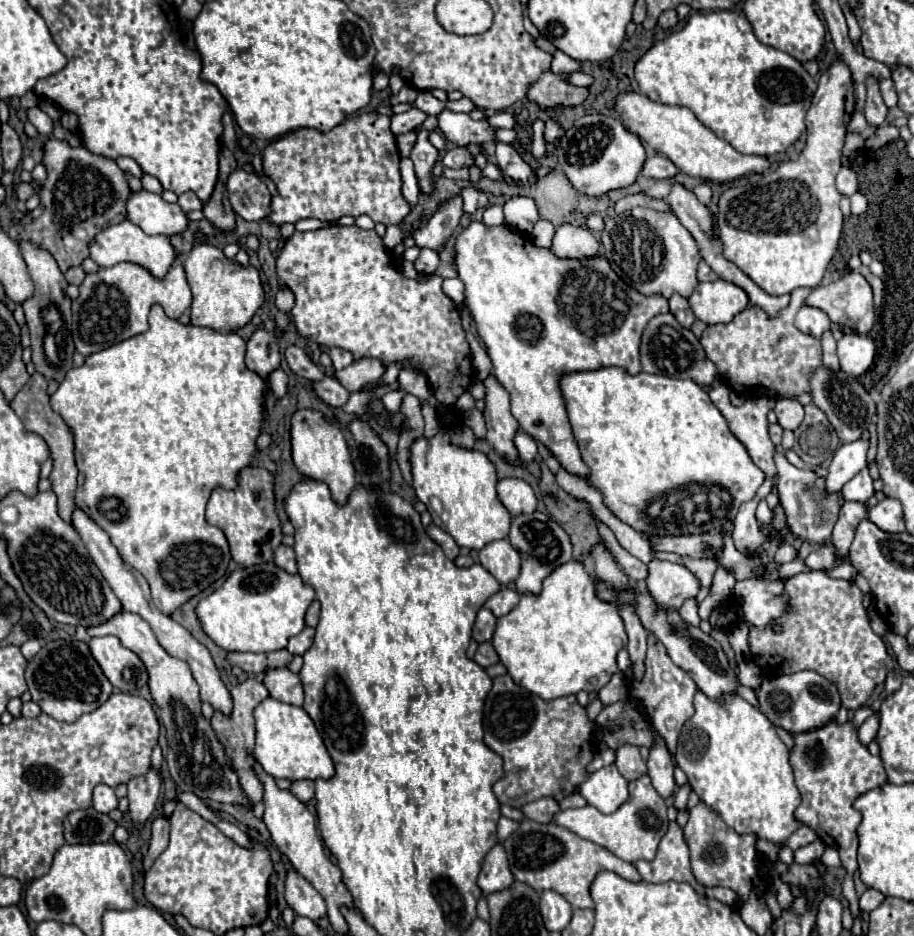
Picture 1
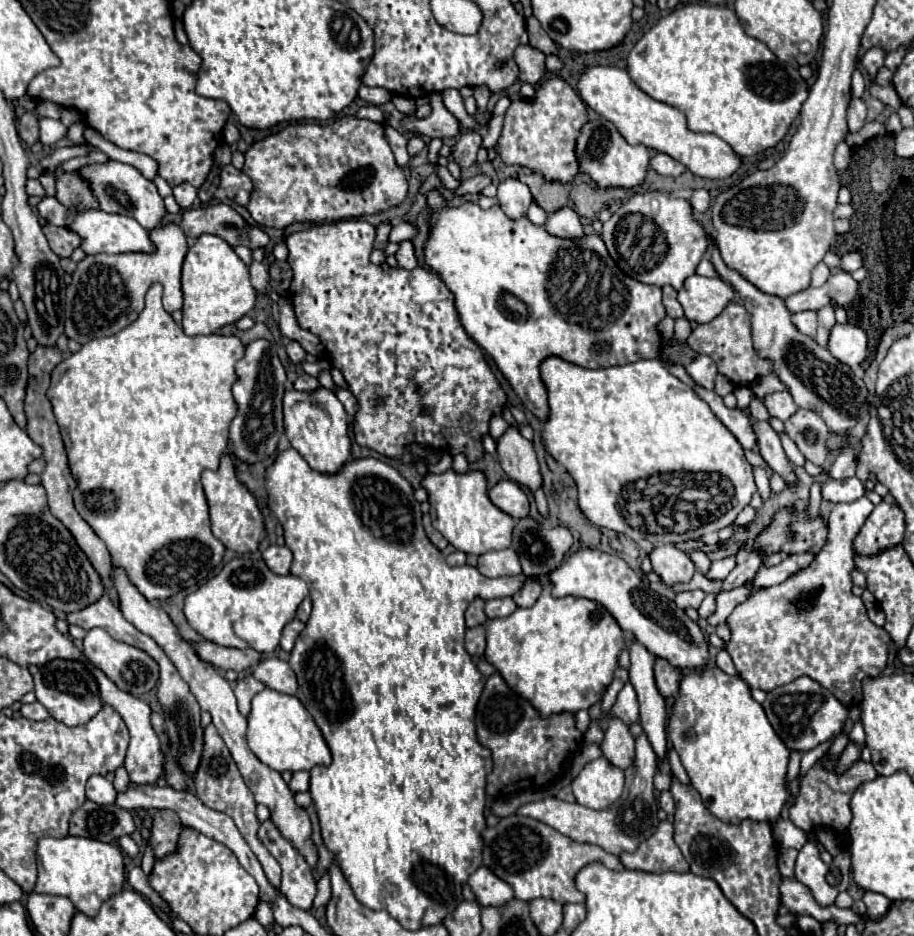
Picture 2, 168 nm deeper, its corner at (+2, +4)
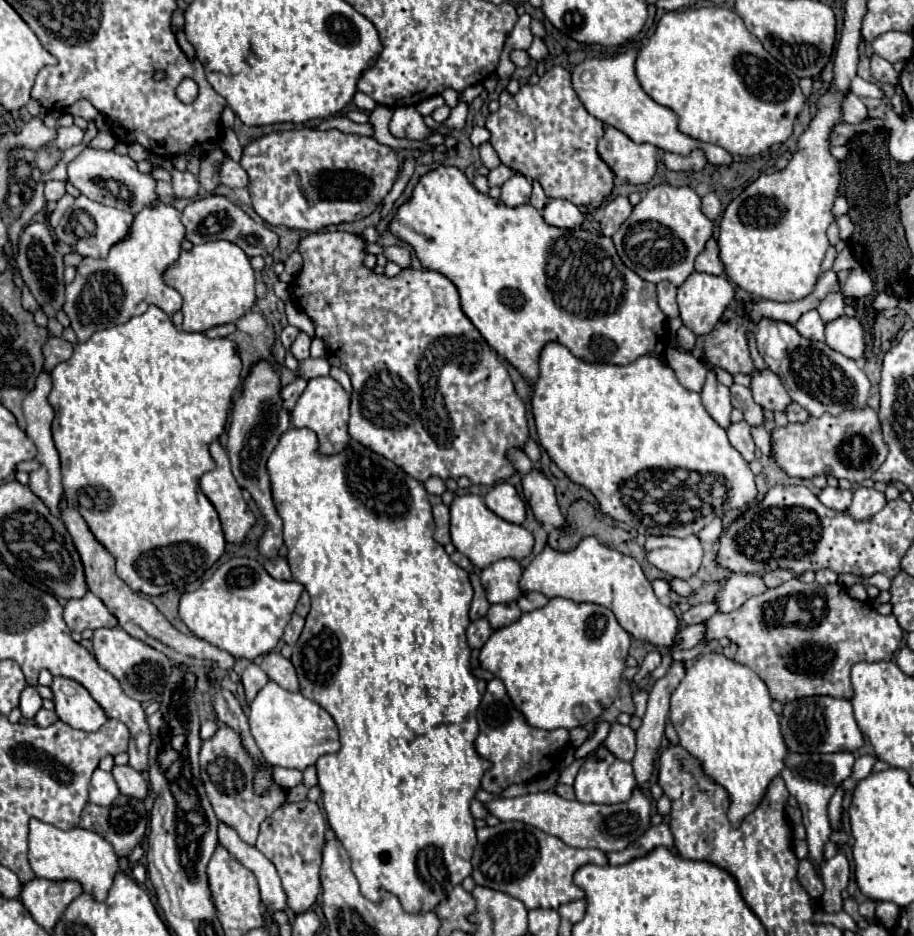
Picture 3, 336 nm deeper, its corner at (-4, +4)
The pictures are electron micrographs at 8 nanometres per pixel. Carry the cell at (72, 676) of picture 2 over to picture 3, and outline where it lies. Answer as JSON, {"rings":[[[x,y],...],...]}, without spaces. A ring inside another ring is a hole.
{"rings":[[[56,676],[50,688],[54,694],[54,706],[58,718],[70,724],[72,728],[94,732],[108,720],[100,704],[76,680]]]}

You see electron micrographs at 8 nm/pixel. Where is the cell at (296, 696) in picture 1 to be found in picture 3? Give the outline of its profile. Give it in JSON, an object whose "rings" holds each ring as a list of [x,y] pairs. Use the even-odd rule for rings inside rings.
{"rings":[[[278,652],[266,654],[260,666],[262,666],[262,670],[268,674],[268,678],[274,680],[274,682],[276,682],[278,686],[282,686],[284,690],[290,690],[290,692],[298,692],[298,690],[300,690],[292,662],[286,660],[284,656],[280,656]]]}

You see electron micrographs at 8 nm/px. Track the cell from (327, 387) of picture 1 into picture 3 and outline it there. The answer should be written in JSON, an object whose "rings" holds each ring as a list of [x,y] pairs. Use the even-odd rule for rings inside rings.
{"rings":[[[298,376],[298,378],[294,378],[294,382],[292,382],[292,384],[288,384],[288,386],[284,388],[284,406],[286,406],[288,410],[292,410],[292,408],[294,408],[296,400],[302,396],[302,392],[304,392],[306,384],[308,384],[308,380]]]}

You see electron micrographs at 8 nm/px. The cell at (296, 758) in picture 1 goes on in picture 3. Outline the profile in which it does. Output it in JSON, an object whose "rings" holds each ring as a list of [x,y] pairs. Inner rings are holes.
{"rings":[[[268,682],[254,702],[250,704],[250,730],[262,750],[264,758],[272,766],[306,770],[314,766],[324,754],[336,754],[340,750],[338,730],[332,716],[322,710],[316,702],[304,698],[300,692],[288,692],[276,682]]]}

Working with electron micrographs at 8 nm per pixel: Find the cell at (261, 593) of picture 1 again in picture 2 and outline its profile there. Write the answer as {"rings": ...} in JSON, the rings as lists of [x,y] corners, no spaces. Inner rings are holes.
{"rings":[[[240,556],[240,558],[232,558],[230,562],[226,562],[224,568],[214,578],[210,578],[196,592],[186,596],[184,614],[186,614],[188,624],[208,642],[230,646],[230,648],[254,648],[260,654],[270,654],[276,650],[280,642],[282,628],[290,620],[294,620],[296,608],[306,596],[308,596],[308,586],[300,578],[292,574],[278,576],[270,572],[264,560],[258,556]]]}

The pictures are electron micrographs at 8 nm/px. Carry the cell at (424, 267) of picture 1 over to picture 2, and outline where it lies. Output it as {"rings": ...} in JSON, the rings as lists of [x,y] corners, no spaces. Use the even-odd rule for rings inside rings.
{"rings":[[[410,240],[400,242],[400,248],[396,250],[396,260],[398,260],[398,266],[406,268],[406,270],[412,270],[412,268],[418,266],[416,256],[414,256],[414,248],[412,248]]]}

